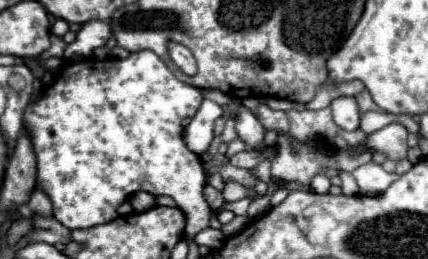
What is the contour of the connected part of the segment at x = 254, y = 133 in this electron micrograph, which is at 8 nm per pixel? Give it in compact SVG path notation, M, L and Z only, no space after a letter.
M245 106L239 108L237 112L237 118L235 118L235 128L237 128L237 134L239 138L245 142L245 144L251 144L253 148L261 148L261 140L263 140L263 124L253 116L253 112Z

